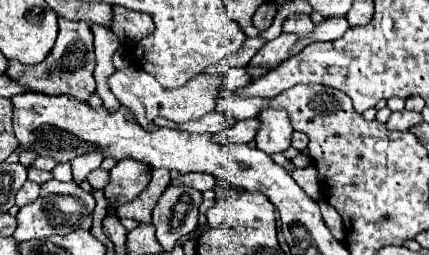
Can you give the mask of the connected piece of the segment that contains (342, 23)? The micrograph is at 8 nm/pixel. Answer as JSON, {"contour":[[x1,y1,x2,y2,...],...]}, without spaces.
{"contour":[[328,17,324,19,320,25,316,25,312,32,305,38,299,39,292,45,290,49,290,57,298,55,307,45,311,43,320,43,320,41,334,41,340,39,346,29,348,29,348,21,346,17]]}

